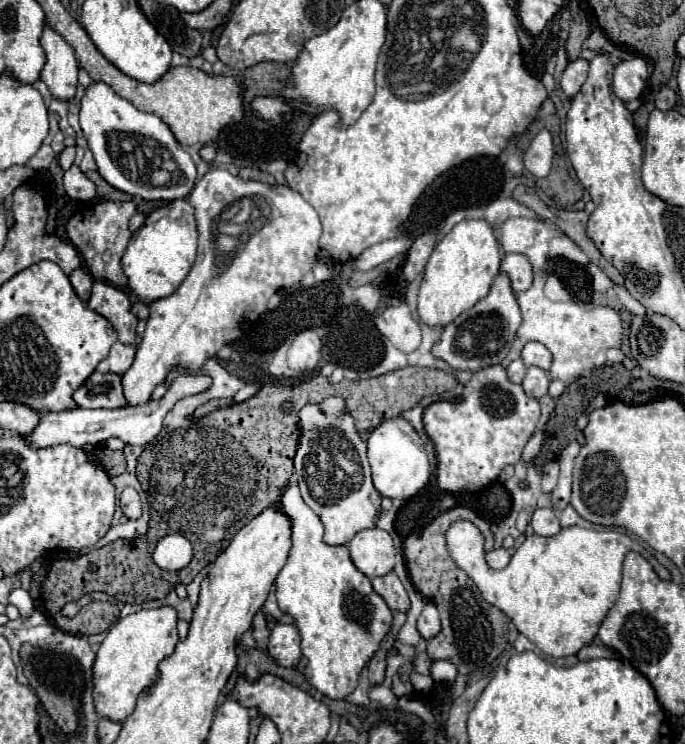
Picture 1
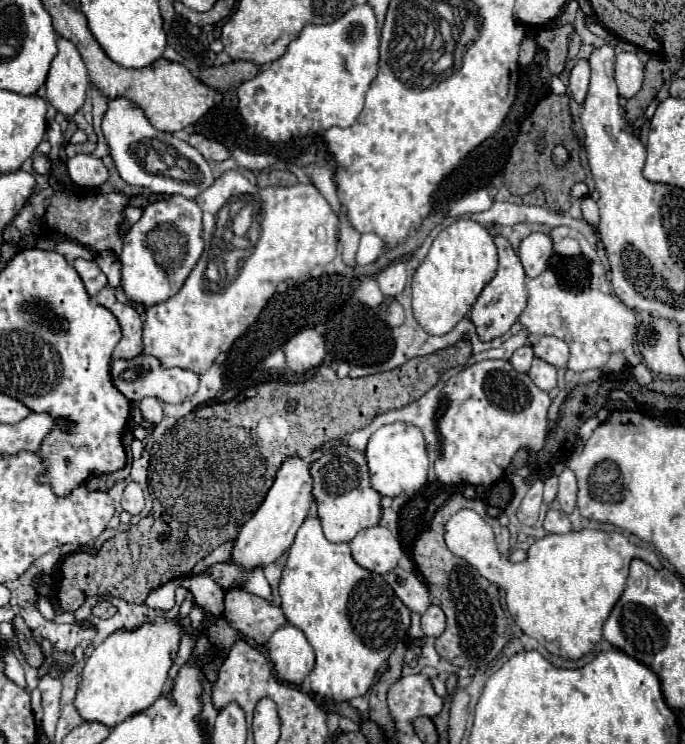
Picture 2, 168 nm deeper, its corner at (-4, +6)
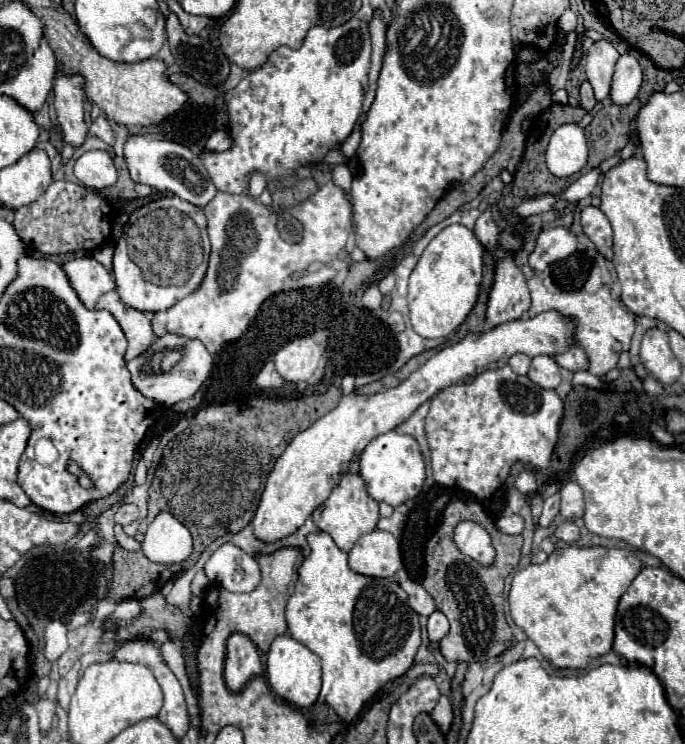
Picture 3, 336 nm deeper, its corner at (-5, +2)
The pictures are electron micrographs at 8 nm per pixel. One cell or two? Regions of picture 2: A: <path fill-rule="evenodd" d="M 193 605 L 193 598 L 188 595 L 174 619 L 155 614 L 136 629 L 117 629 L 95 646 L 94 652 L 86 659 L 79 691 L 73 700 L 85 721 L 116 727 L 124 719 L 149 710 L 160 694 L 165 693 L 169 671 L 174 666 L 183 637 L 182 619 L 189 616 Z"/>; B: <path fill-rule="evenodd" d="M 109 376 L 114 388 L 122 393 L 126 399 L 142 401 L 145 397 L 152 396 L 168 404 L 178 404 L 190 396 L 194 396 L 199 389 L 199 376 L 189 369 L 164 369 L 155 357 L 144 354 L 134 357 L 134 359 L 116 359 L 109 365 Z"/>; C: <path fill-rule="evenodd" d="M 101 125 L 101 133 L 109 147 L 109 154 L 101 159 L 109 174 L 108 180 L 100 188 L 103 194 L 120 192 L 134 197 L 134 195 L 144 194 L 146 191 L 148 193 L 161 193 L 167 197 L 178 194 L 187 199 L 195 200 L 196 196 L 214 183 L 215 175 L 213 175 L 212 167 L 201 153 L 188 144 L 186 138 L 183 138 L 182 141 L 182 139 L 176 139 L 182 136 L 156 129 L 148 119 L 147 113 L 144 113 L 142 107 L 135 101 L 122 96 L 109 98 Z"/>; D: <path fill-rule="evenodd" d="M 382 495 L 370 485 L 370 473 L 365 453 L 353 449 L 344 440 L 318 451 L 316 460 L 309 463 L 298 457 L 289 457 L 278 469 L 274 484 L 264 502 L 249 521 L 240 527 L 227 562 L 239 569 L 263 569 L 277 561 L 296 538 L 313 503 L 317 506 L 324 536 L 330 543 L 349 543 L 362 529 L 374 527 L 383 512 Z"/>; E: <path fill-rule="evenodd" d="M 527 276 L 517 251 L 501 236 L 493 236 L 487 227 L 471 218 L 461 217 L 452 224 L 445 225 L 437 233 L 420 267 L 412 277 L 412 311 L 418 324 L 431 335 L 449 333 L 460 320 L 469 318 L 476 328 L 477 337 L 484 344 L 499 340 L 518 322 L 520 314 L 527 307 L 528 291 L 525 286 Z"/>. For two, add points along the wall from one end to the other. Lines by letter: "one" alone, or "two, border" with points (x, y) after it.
A: one
B: one
C: two, border (109, 153), (116, 171), (127, 182), (132, 185), (139, 185), (144, 191)
D: two, border (309, 462), (308, 472), (311, 479), (311, 494), (314, 502)
E: two, border (494, 236), (497, 268), (471, 305), (468, 316)

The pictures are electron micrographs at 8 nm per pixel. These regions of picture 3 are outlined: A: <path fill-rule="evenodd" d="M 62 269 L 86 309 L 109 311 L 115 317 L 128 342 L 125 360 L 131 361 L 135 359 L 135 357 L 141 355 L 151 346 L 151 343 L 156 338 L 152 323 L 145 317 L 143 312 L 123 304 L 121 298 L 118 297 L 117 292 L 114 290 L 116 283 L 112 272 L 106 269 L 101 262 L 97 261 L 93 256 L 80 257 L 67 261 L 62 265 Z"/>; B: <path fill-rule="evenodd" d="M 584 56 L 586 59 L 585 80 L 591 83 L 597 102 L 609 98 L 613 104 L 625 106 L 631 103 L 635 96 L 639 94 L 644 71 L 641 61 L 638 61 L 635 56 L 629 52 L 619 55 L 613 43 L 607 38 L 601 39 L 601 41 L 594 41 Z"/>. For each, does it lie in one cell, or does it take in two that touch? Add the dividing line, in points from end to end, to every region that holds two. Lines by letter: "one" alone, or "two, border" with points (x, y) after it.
A: two, border (114, 290), (105, 292), (96, 301), (95, 309)
B: two, border (620, 55), (614, 66), (608, 92), (609, 97)

